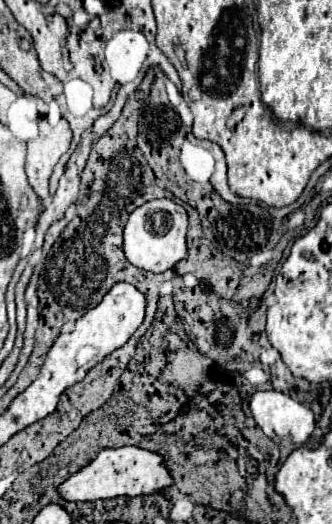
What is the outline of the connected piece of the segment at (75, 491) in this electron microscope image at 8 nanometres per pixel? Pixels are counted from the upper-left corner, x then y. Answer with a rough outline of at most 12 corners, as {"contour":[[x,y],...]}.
{"contour":[[101,450],[61,482],[67,502],[159,494],[173,486],[161,454]]}

